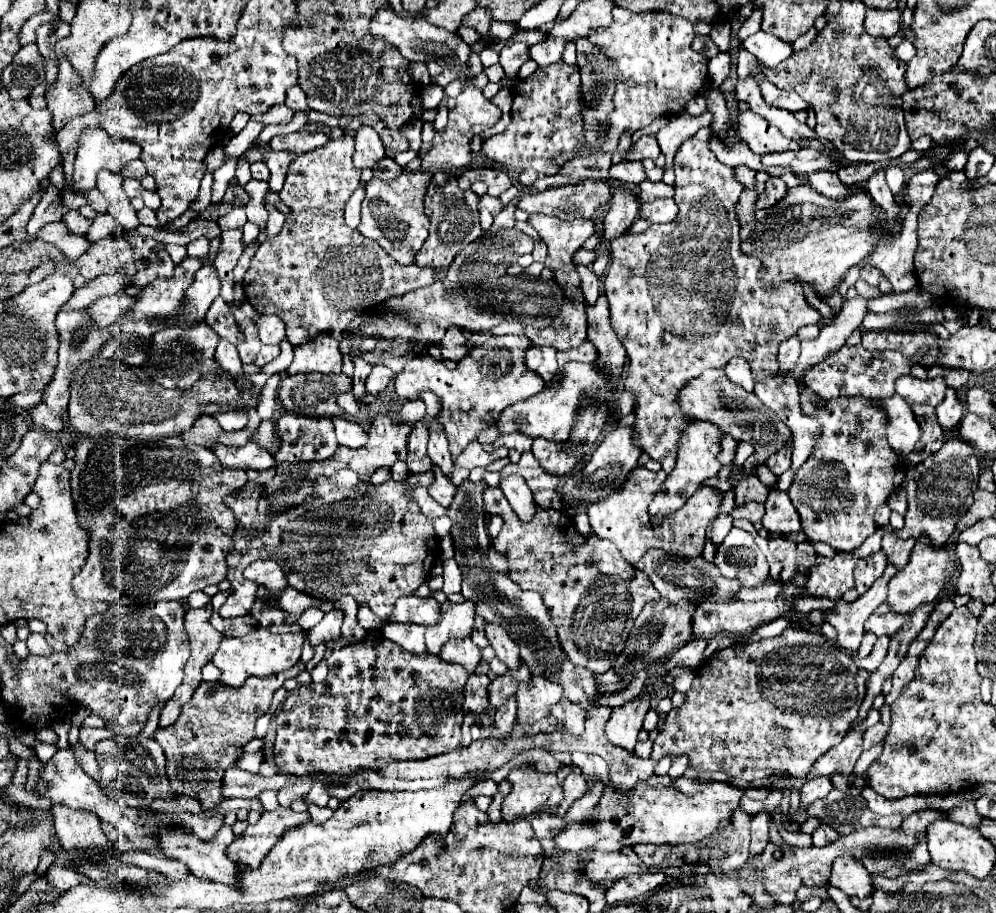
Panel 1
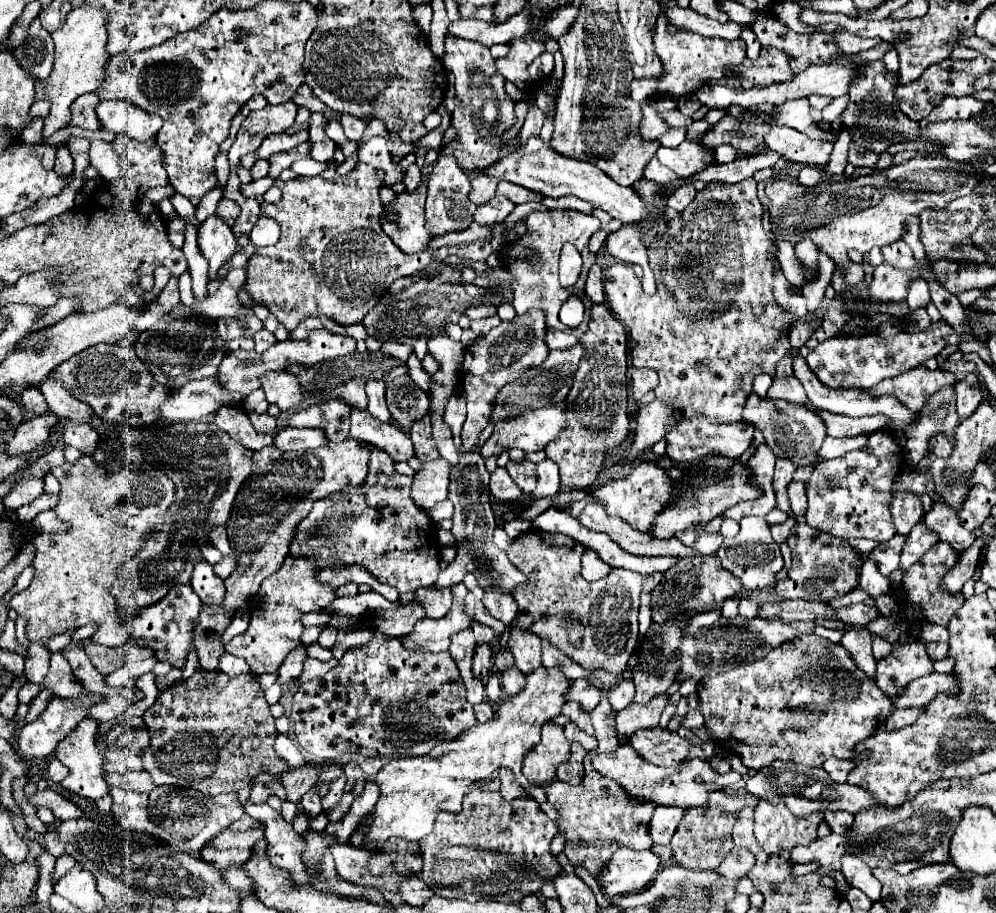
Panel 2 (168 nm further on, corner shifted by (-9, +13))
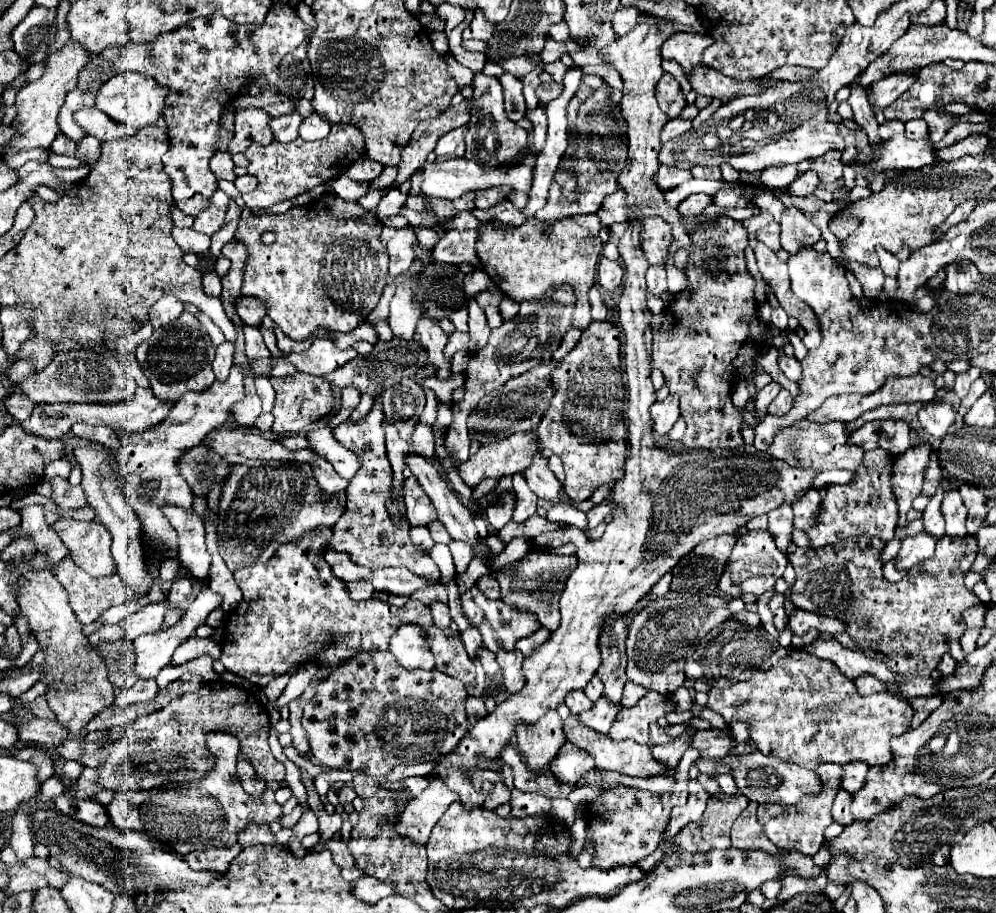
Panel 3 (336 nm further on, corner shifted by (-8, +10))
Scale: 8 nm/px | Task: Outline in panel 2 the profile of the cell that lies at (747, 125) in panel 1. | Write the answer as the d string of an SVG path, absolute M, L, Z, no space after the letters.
M771 127L771 135L765 139L771 151L777 151L789 161L805 163L805 165L827 165L833 143L827 141L811 141L799 131L791 127Z

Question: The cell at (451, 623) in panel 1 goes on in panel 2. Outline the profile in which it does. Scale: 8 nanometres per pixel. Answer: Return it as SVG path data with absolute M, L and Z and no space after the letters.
M453 605L449 609L449 615L445 615L441 621L425 621L419 619L409 635L403 635L403 647L405 649L423 649L423 651L447 651L449 637L457 631L463 631L471 627L471 617L463 611L461 605Z

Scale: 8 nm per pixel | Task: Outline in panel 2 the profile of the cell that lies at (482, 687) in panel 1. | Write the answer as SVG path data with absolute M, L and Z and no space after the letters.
M481 643L475 647L475 657L473 657L473 673L479 679L485 679L491 673L491 647L489 643Z

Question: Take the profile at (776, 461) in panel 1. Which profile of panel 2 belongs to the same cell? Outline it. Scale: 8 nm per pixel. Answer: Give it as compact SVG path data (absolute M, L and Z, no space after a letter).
M779 457L777 465L775 465L775 477L773 477L773 491L775 491L775 507L781 509L783 513L791 515L791 507L789 507L789 497L787 497L787 485L793 481L793 473L795 473L797 465L791 463L789 459Z

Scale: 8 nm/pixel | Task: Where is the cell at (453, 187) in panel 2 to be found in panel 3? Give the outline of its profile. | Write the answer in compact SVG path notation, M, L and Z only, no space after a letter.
M460 126L448 134L444 134L438 144L434 154L450 154L452 158L462 158L464 156L464 130L468 126Z

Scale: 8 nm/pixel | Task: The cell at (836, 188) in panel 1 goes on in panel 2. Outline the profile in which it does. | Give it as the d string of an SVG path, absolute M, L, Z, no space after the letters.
M803 167L797 179L801 185L817 185L821 181L821 171L815 167Z

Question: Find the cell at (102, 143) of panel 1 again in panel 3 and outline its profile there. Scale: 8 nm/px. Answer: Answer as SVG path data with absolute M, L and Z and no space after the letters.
M122 74L116 78L110 78L98 92L96 96L96 108L100 108L108 118L114 122L126 124L134 130L142 130L146 126L156 124L162 118L162 108L164 108L164 98L166 92L162 86L152 82L150 78L144 78L140 74Z

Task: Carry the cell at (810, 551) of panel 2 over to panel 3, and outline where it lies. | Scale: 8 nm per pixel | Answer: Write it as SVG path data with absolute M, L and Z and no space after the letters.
M942 536L938 540L936 552L932 560L924 560L916 564L912 570L908 570L908 576L902 578L900 582L890 584L882 576L882 564L880 564L880 552L884 548L884 542L878 538L850 538L842 540L832 546L822 546L822 548L800 548L794 542L788 546L788 558L792 566L796 568L796 584L792 586L792 600L796 600L796 608L802 610L812 610L818 614L826 616L836 616L844 618L852 626L864 628L864 636L858 632L854 634L856 646L866 646L880 650L887 655L888 659L910 658L914 660L914 672L916 676L930 677L931 672L937 668L940 658L948 652L946 640L950 638L960 638L964 634L964 624L960 622L960 614L964 608L974 606L978 602L976 594L964 586L964 576L970 570L974 558L976 558L976 538L966 536L964 540L954 540L948 536Z

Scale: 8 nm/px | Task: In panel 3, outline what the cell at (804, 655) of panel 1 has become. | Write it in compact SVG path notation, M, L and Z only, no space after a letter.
M792 652L774 664L766 672L756 672L748 680L737 682L727 688L712 688L708 692L710 710L720 714L726 724L746 722L750 738L756 744L756 750L766 756L776 756L784 762L800 764L808 770L816 770L820 764L848 764L854 760L866 764L888 764L892 760L892 752L888 742L894 736L904 734L910 728L912 708L908 702L894 698L892 694L874 694L862 696L858 694L852 680L848 680L834 662L810 656L806 652Z

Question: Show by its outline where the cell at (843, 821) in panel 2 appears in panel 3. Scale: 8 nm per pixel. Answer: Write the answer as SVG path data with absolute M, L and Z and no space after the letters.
M838 790L836 794L836 800L834 800L834 808L832 808L832 816L838 824L842 826L848 826L854 818L850 814L850 794L846 790Z

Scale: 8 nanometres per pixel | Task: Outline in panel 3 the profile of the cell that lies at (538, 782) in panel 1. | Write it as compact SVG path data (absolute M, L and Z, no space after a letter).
M548 710L536 726L520 726L520 730L516 730L516 742L526 766L532 772L544 770L554 760L562 744L566 744L564 726L558 712Z

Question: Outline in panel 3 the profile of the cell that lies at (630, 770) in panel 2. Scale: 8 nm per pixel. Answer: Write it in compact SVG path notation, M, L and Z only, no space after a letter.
M570 716L564 722L564 732L568 736L568 742L572 742L578 748L592 754L592 758L596 760L596 766L602 768L602 770L612 770L612 772L626 774L626 776L632 776L632 778L652 778L652 776L658 776L662 772L662 762L658 762L652 756L650 746L636 744L634 740L612 740L608 734L600 734L600 732L594 732L590 728L582 726L576 720L576 716Z

